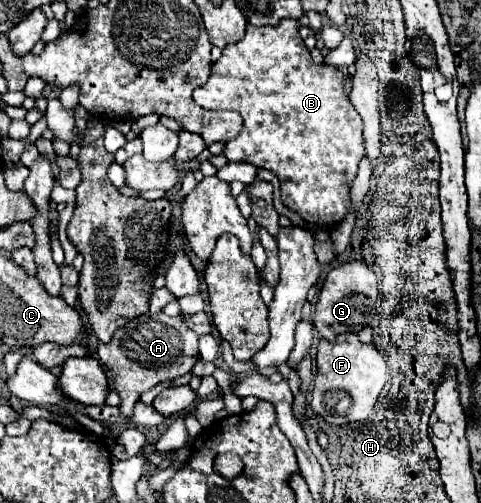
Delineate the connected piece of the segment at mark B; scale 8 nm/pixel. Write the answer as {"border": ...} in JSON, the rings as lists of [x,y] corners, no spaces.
{"border":[[[281,20],[281,24],[277,24],[277,26],[263,26],[263,28],[257,28],[257,26],[249,24],[243,40],[239,40],[237,44],[227,44],[223,48],[223,56],[213,64],[211,76],[209,76],[207,84],[193,92],[193,100],[201,108],[205,108],[205,110],[235,110],[235,112],[239,112],[243,116],[243,130],[241,130],[241,134],[237,138],[233,138],[229,144],[225,144],[225,152],[223,154],[227,156],[229,162],[249,162],[249,164],[253,164],[257,168],[271,170],[279,178],[279,182],[281,182],[281,192],[283,192],[281,200],[283,200],[283,204],[289,210],[297,212],[305,222],[313,222],[313,224],[319,224],[319,226],[335,226],[335,224],[339,224],[345,218],[345,214],[349,210],[349,204],[351,204],[351,200],[349,200],[349,186],[351,186],[351,182],[357,176],[359,160],[365,156],[363,122],[361,122],[359,112],[353,108],[353,104],[349,102],[349,98],[343,92],[343,84],[345,84],[343,72],[339,68],[335,68],[335,66],[315,64],[311,60],[309,48],[305,46],[303,38],[299,36],[299,26],[301,24],[297,20]]]}

